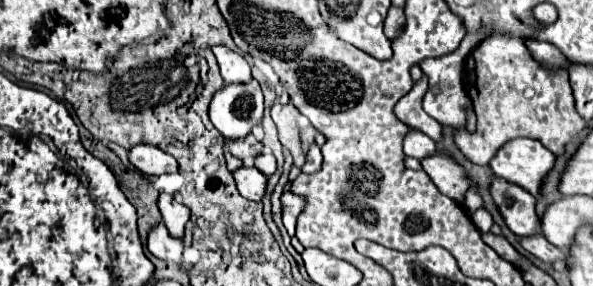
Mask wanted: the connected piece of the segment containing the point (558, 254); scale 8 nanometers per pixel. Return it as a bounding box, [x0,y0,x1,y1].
[520,234,568,264]

